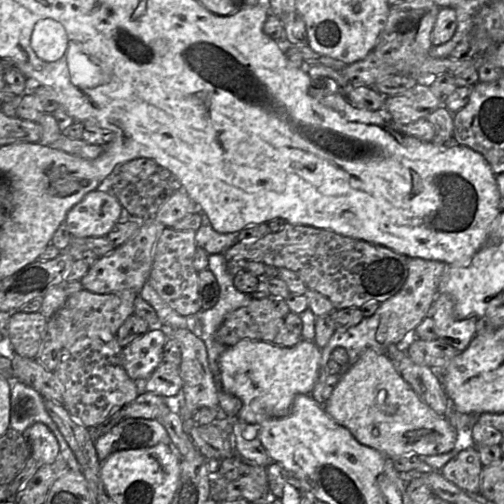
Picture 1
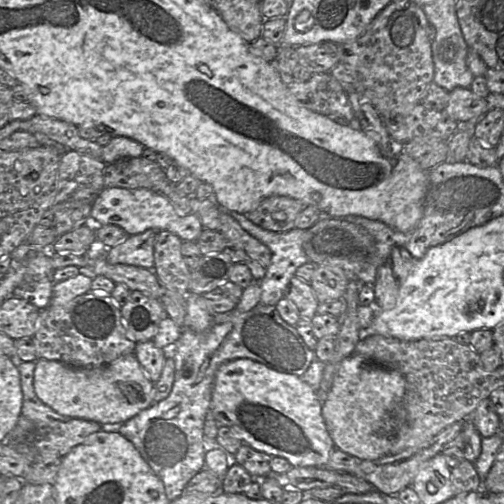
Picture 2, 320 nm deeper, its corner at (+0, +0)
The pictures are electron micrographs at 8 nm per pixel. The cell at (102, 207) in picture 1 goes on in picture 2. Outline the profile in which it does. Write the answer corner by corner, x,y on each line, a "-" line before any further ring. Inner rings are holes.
105,187
93,202
90,220
97,226
116,225
128,235
141,234
149,229
167,230
177,235
183,242
197,241
204,229
196,214
180,216
165,195
146,188

